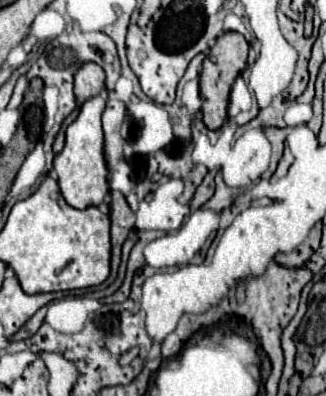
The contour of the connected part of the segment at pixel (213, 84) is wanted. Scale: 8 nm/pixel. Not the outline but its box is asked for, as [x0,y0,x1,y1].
[199,33,249,129]

